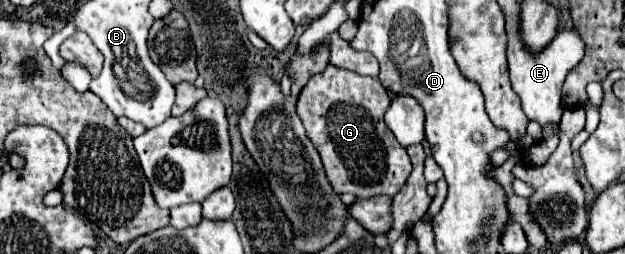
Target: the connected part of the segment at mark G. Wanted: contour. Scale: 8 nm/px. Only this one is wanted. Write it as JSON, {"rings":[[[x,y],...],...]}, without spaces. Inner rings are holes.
{"rings":[[[332,64],[326,66],[324,72],[314,74],[308,84],[302,88],[298,96],[298,116],[304,122],[304,128],[312,140],[312,144],[318,148],[320,158],[324,162],[326,176],[334,188],[334,192],[344,194],[352,192],[358,198],[372,198],[372,196],[394,196],[400,192],[404,182],[408,180],[412,172],[410,158],[406,150],[394,140],[394,134],[388,130],[384,122],[384,114],[390,106],[390,98],[386,88],[380,84],[378,78],[370,76],[358,76],[358,72],[336,68]]]}

